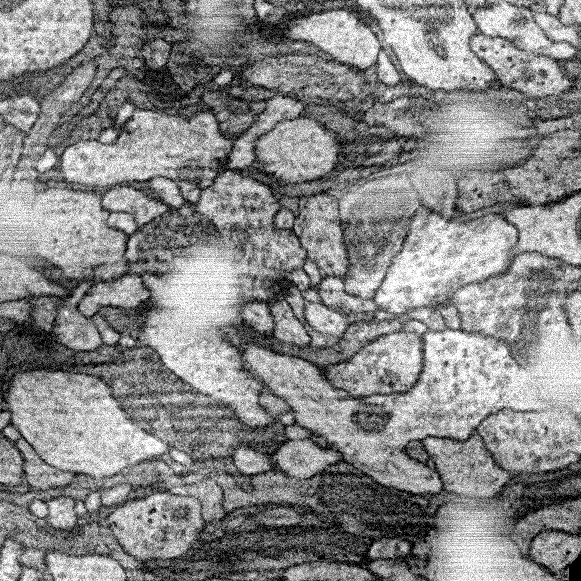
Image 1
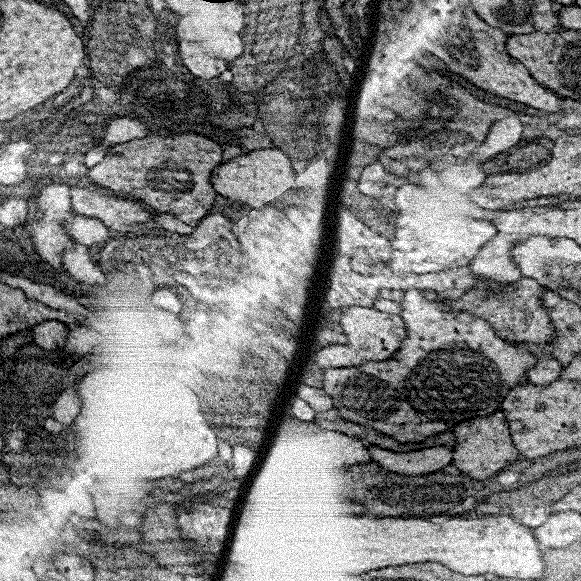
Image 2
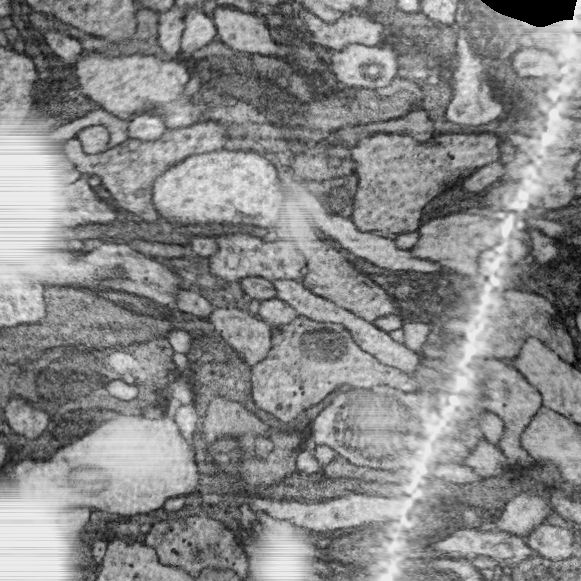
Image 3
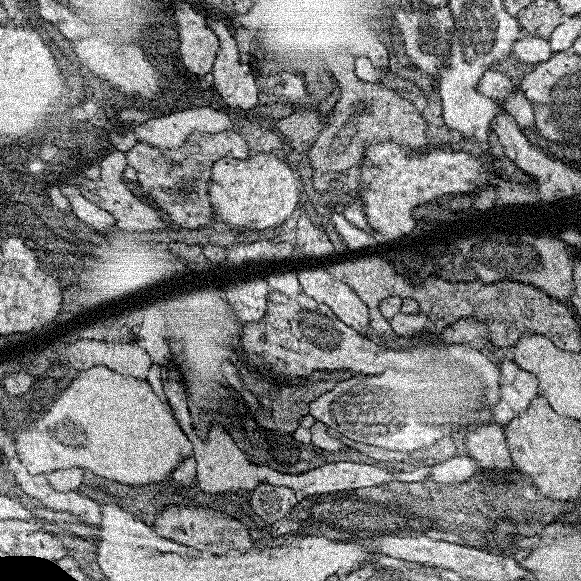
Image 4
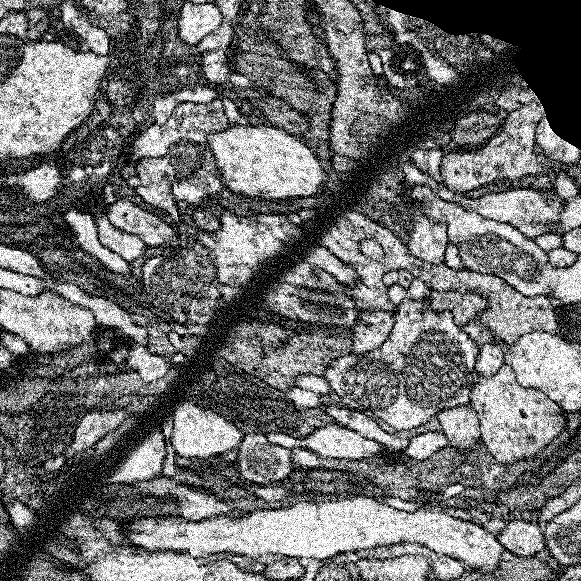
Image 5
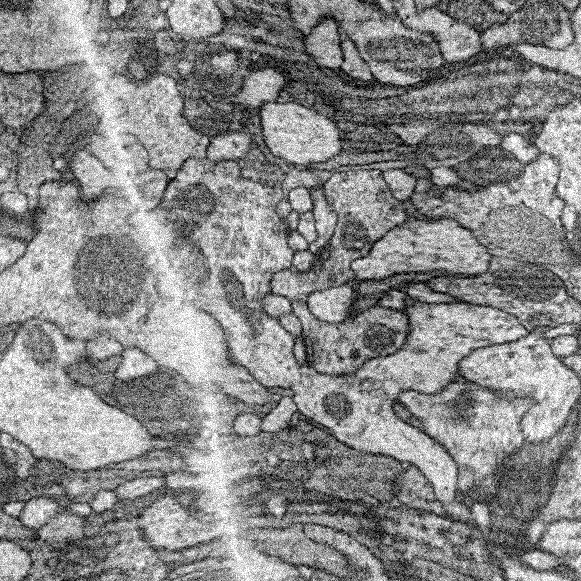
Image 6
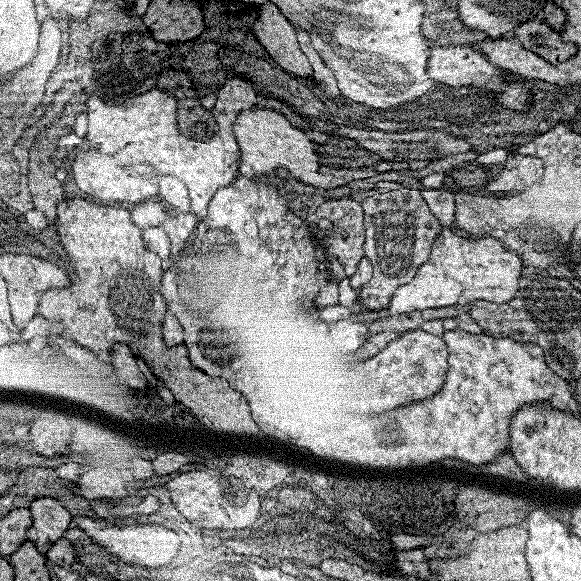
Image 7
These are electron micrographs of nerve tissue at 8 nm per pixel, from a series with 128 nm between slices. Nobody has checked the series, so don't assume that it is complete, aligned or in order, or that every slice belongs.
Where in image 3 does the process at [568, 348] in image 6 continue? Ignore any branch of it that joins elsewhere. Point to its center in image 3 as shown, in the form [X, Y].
[512, 398]

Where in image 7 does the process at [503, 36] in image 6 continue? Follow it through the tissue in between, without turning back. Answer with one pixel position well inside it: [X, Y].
[536, 35]

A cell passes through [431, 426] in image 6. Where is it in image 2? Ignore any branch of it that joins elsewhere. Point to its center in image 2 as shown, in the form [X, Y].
[485, 447]

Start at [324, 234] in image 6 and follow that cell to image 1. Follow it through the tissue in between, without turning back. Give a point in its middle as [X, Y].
[332, 292]

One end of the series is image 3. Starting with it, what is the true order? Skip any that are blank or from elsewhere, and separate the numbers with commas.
3, 4, 5, 2, 1, 7, 6

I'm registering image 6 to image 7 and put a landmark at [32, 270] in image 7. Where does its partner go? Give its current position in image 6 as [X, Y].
[4, 248]

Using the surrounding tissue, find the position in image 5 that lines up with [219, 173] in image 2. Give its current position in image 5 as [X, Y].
[226, 153]

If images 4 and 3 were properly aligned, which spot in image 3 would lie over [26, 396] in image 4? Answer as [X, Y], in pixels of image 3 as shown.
[41, 440]

